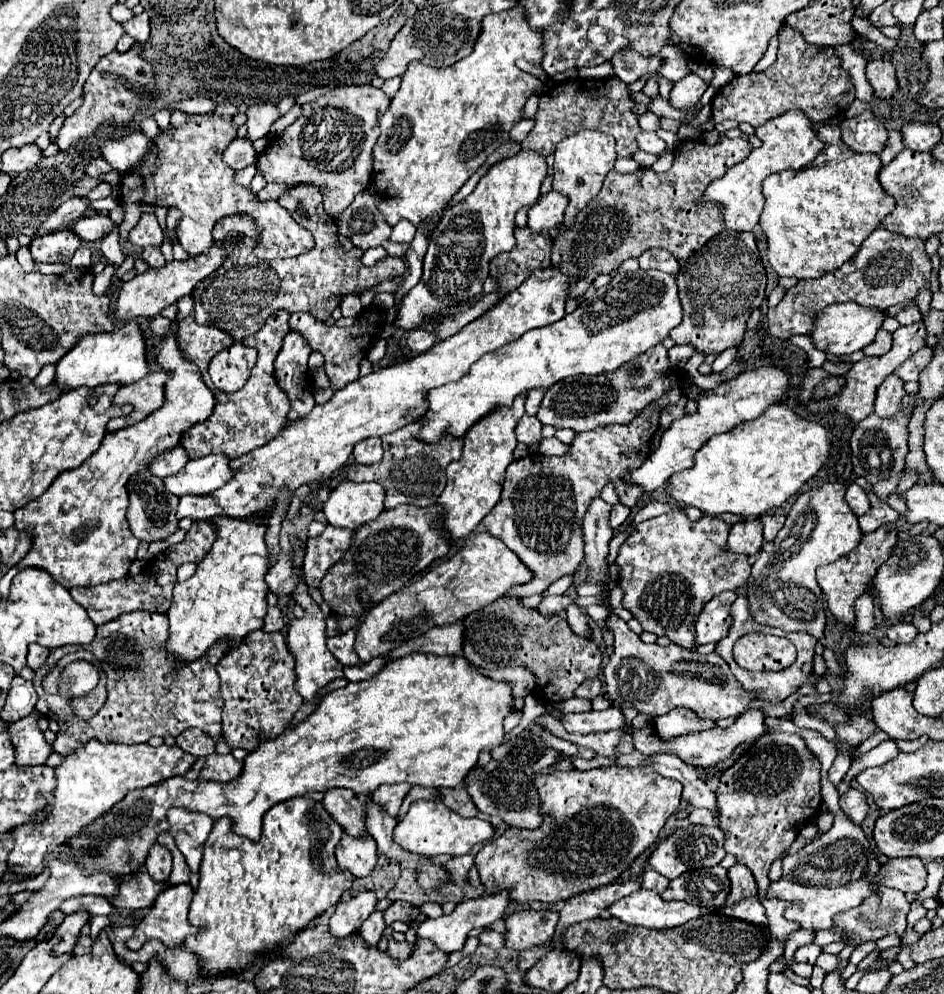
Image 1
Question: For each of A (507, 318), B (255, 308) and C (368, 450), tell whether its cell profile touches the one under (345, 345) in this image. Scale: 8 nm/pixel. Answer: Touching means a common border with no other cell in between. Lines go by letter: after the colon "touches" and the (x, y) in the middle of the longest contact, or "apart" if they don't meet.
A: touches (348, 383)
B: touches (309, 314)
C: apart

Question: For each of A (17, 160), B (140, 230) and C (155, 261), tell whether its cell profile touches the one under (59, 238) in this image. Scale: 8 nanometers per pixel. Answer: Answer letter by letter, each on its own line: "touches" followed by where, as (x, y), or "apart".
A: apart
B: apart
C: apart

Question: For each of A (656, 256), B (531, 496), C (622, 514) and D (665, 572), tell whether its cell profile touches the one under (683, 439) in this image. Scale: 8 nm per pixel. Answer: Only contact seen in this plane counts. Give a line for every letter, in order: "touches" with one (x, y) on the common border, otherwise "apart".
A: apart
B: touches (634, 468)
C: apart
D: apart

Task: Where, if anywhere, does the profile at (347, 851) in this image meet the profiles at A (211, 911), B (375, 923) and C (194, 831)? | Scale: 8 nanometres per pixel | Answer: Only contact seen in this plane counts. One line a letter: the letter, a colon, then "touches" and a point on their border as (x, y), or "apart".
A: touches (336, 860)
B: apart
C: apart

